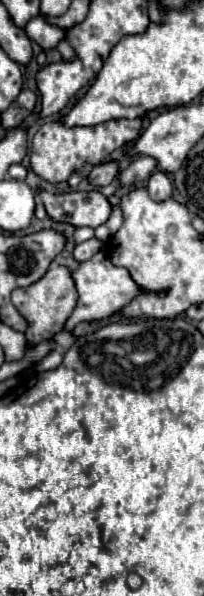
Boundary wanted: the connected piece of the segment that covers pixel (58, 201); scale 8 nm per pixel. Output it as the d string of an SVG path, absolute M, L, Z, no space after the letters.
M46 190L38 192L46 212L52 220L68 222L74 226L100 226L104 224L112 214L112 204L108 198L98 192L68 192L68 194L50 194Z

